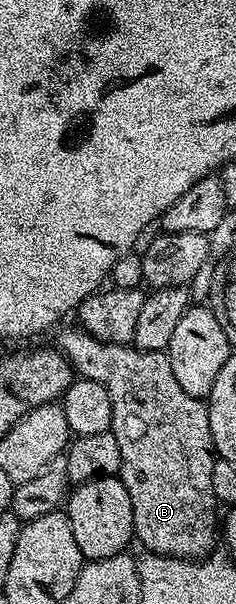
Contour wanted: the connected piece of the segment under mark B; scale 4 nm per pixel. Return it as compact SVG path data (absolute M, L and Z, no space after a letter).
M74 328L74 330L65 330L57 338L56 345L62 354L69 359L74 371L80 377L87 380L95 380L107 388L107 396L111 396L111 408L113 409L113 429L112 434L115 440L119 440L119 456L121 457L121 468L119 477L121 482L127 488L131 496L131 512L133 513L133 533L136 541L142 542L144 548L150 554L159 554L163 558L191 558L194 560L204 559L206 556L214 553L213 545L219 542L219 514L217 518L216 510L219 510L219 503L215 492L211 492L211 468L215 461L215 451L213 448L213 437L211 436L211 424L209 423L209 407L202 399L195 396L187 396L183 392L179 380L175 380L175 372L171 372L171 360L168 353L160 350L139 350L132 344L120 346L111 344L103 340L95 340L85 330Z

